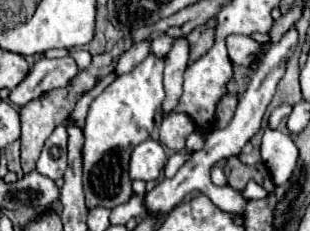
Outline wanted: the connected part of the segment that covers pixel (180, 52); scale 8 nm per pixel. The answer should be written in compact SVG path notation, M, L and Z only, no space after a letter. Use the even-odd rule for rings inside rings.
M185 37L181 39L175 39L173 43L173 49L167 53L165 57L165 77L163 77L163 83L165 83L165 101L163 101L163 107L161 111L163 113L169 113L179 97L181 97L181 83L183 83L183 71L189 63L189 43Z

